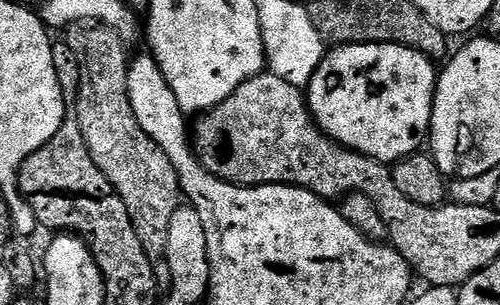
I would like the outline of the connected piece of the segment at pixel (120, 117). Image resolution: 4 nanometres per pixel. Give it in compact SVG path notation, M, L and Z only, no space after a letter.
M74 24L68 27L65 35L69 35L63 38L64 45L69 46L75 56L79 71L81 99L77 102L77 126L90 158L105 173L123 200L137 238L147 252L147 260L151 260L153 274L158 280L165 280L169 277L167 236L171 228L171 216L175 216L183 204L181 181L171 160L167 160L167 152L163 152L163 148L159 148L159 144L155 144L155 140L151 140L151 136L139 128L139 120L135 120L135 112L131 112L131 100L127 96L127 72L131 58L125 55L124 40L112 28L109 24Z

